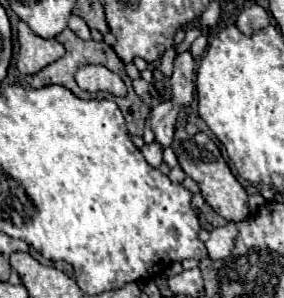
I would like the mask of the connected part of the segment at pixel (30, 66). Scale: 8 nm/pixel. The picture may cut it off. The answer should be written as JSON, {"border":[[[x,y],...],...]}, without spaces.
{"border":[[[26,22],[18,24],[18,42],[20,42],[20,54],[18,54],[18,70],[22,74],[36,74],[44,66],[56,62],[64,56],[64,46],[58,40],[46,40],[36,36]]]}

